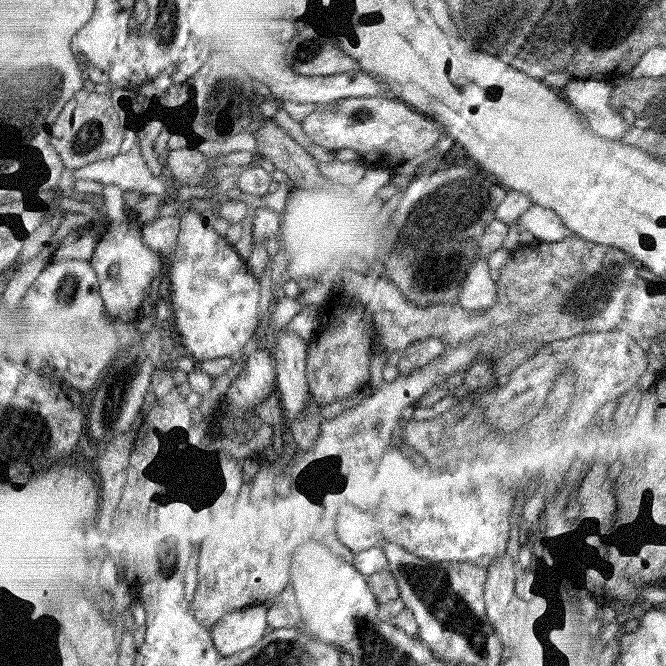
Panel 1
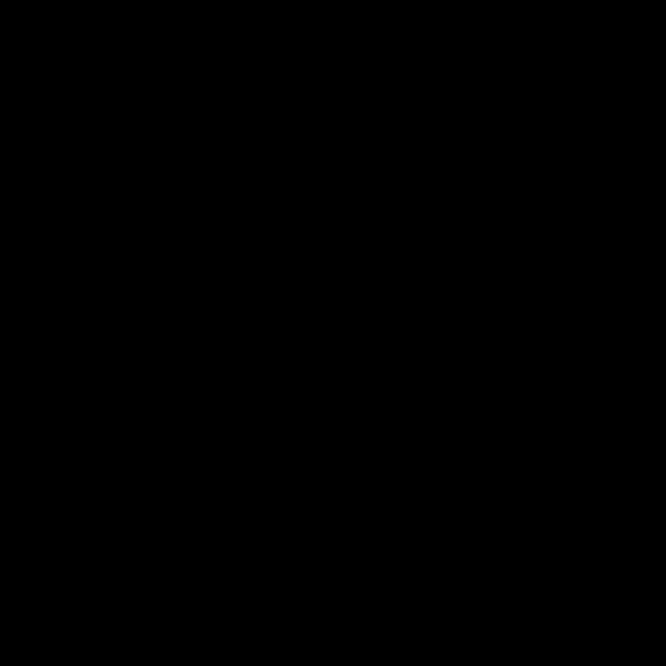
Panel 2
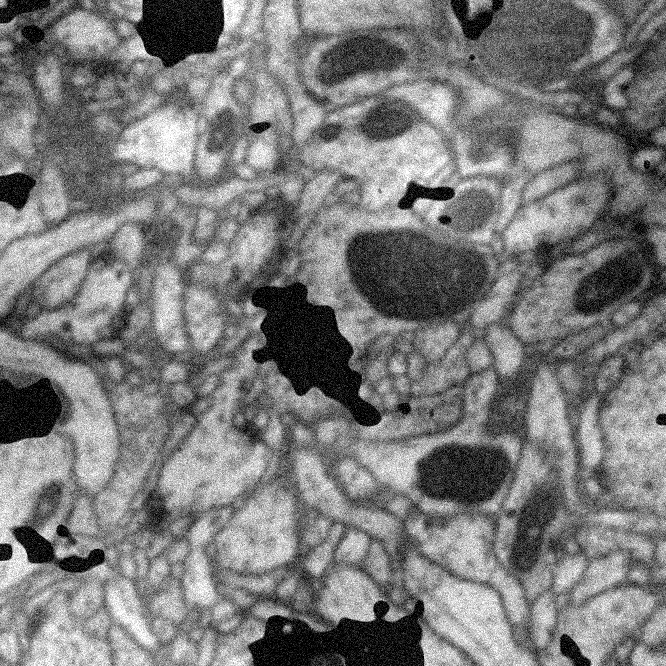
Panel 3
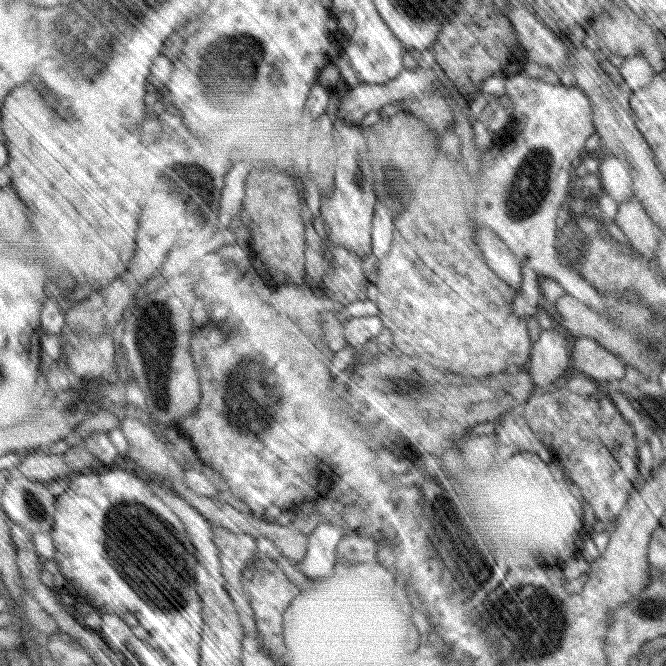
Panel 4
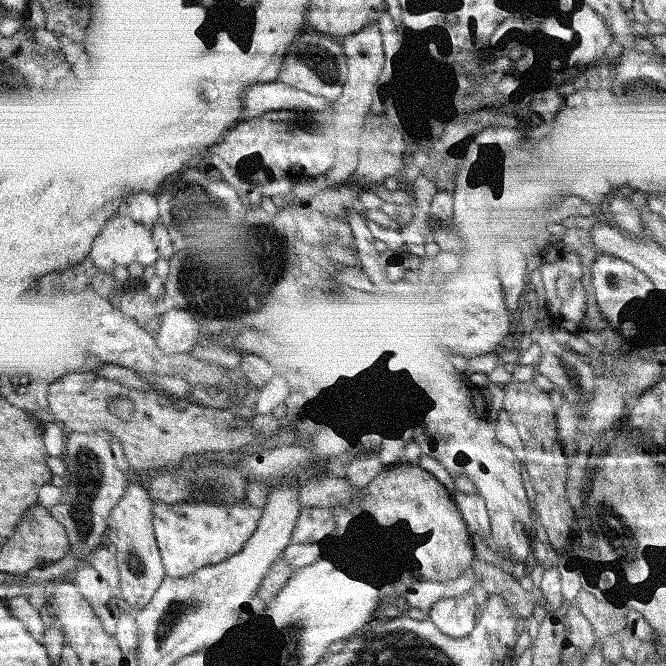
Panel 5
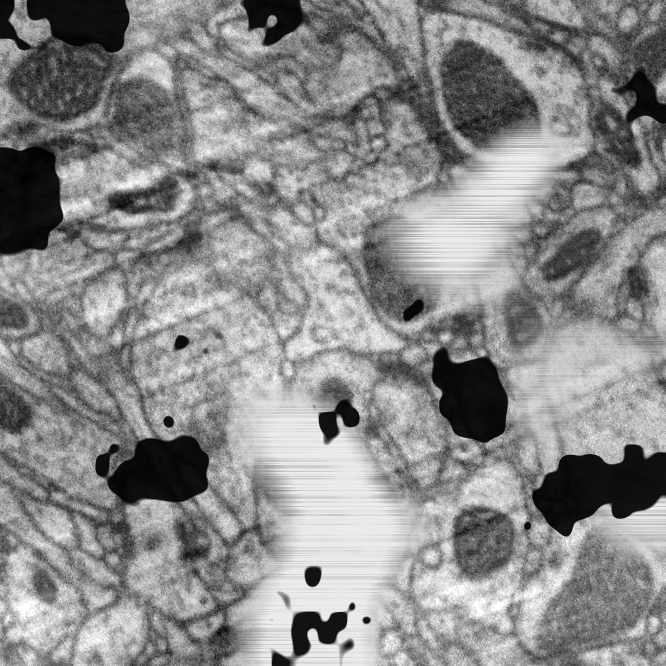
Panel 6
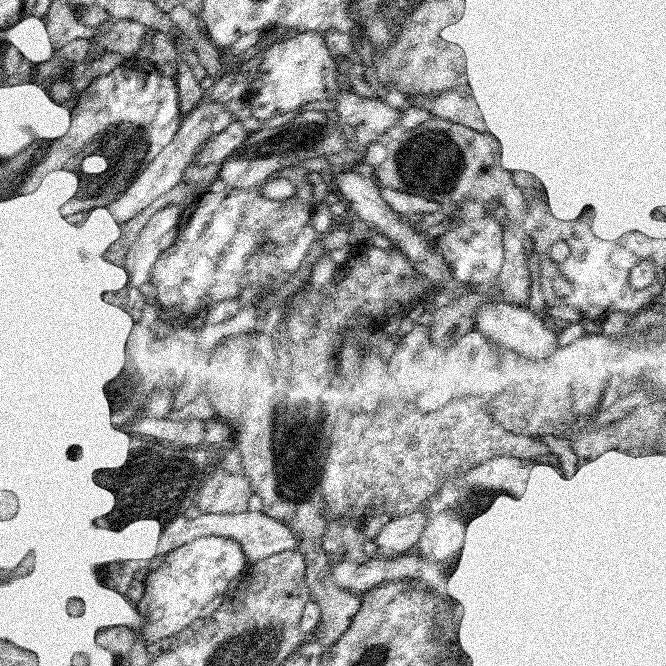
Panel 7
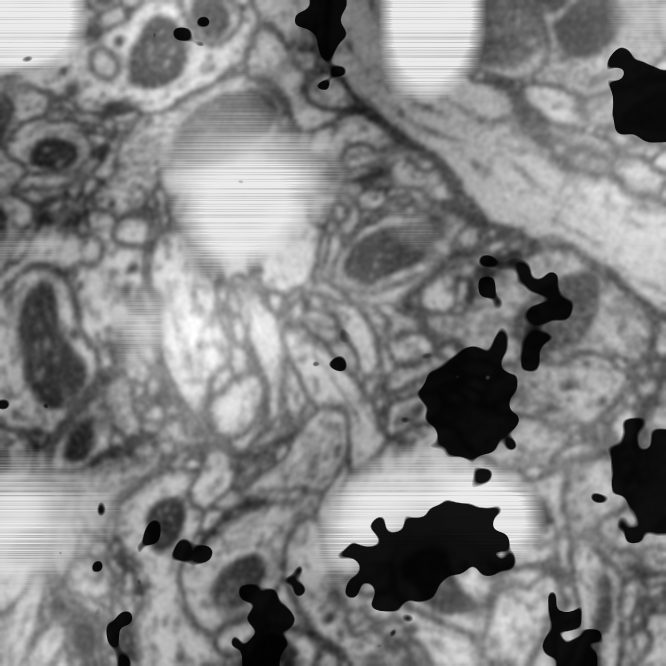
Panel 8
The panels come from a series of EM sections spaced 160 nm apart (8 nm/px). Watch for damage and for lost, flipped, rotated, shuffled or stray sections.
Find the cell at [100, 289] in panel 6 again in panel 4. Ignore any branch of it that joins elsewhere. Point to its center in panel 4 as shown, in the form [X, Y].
[548, 360]

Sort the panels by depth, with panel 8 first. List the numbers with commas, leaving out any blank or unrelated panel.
8, 1, 5, 3, 7, 4, 6

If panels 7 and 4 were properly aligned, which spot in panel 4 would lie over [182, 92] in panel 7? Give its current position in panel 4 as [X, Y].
[88, 471]

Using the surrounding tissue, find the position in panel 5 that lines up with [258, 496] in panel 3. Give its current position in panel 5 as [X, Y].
[419, 479]

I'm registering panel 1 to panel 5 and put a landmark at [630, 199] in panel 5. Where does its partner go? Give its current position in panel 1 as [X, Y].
[51, 193]

